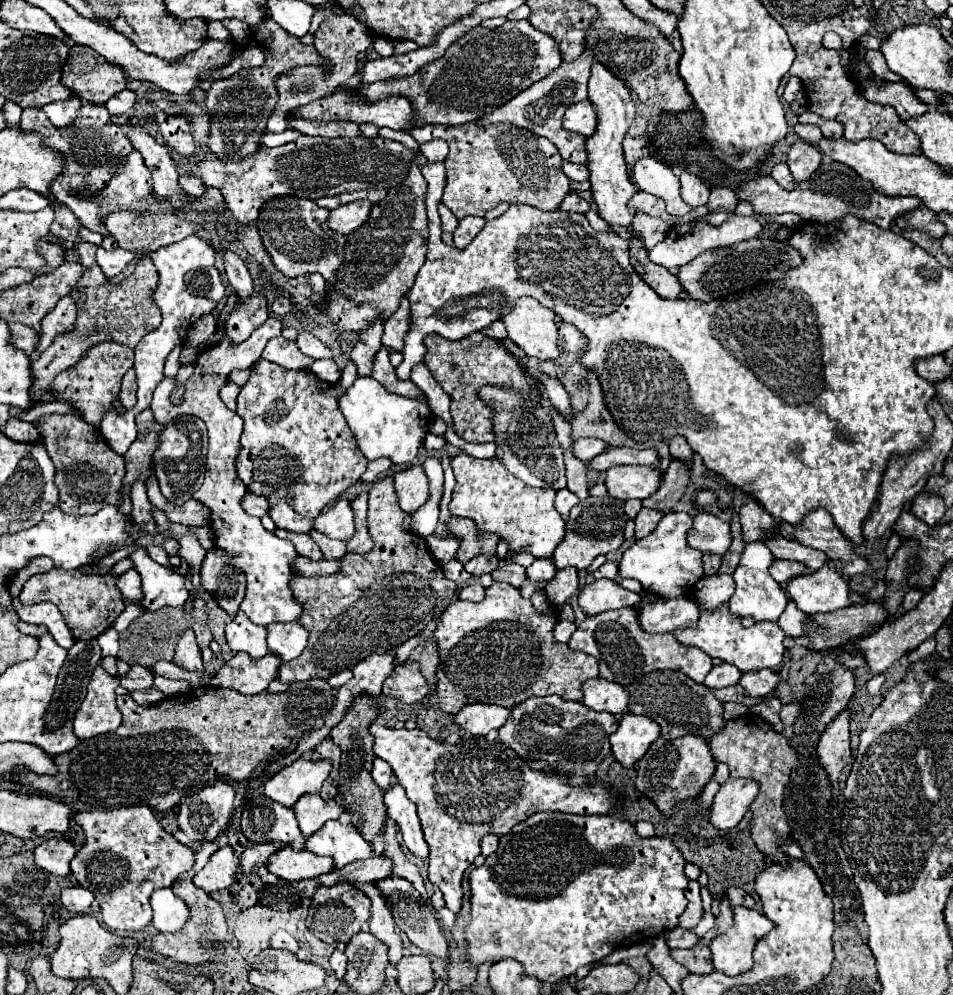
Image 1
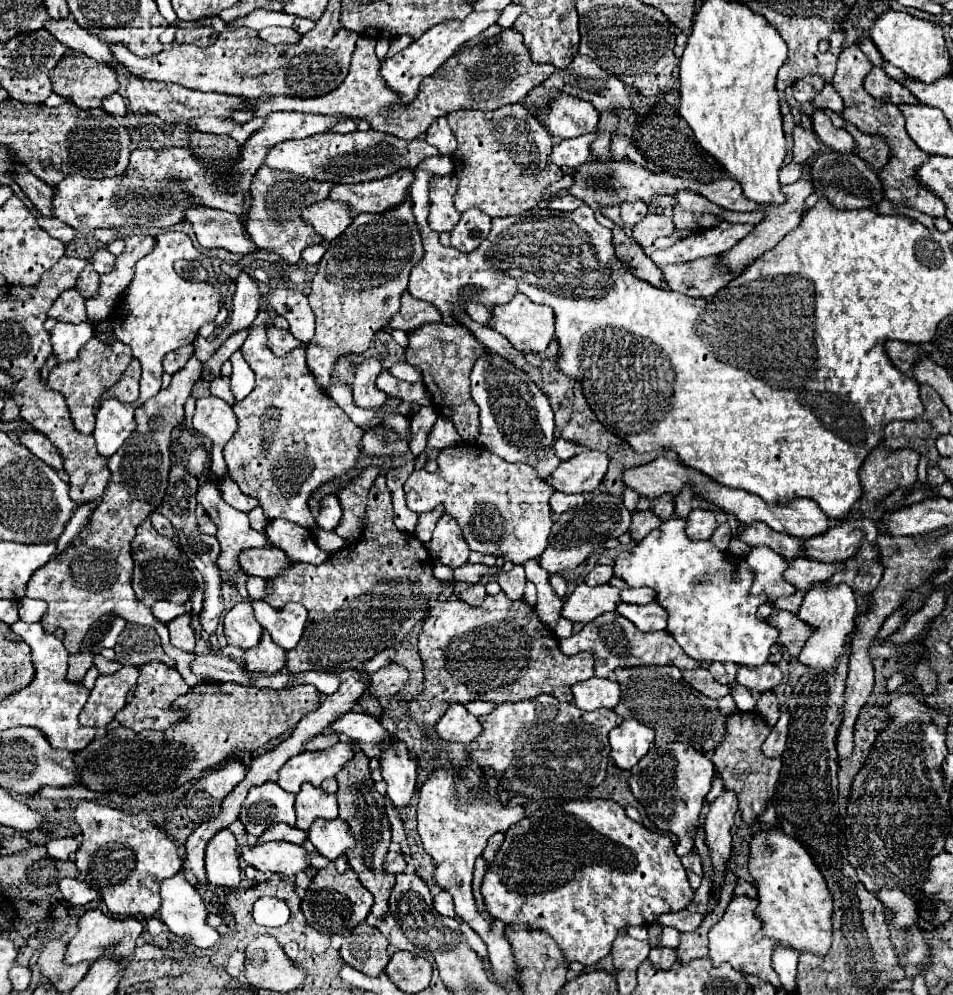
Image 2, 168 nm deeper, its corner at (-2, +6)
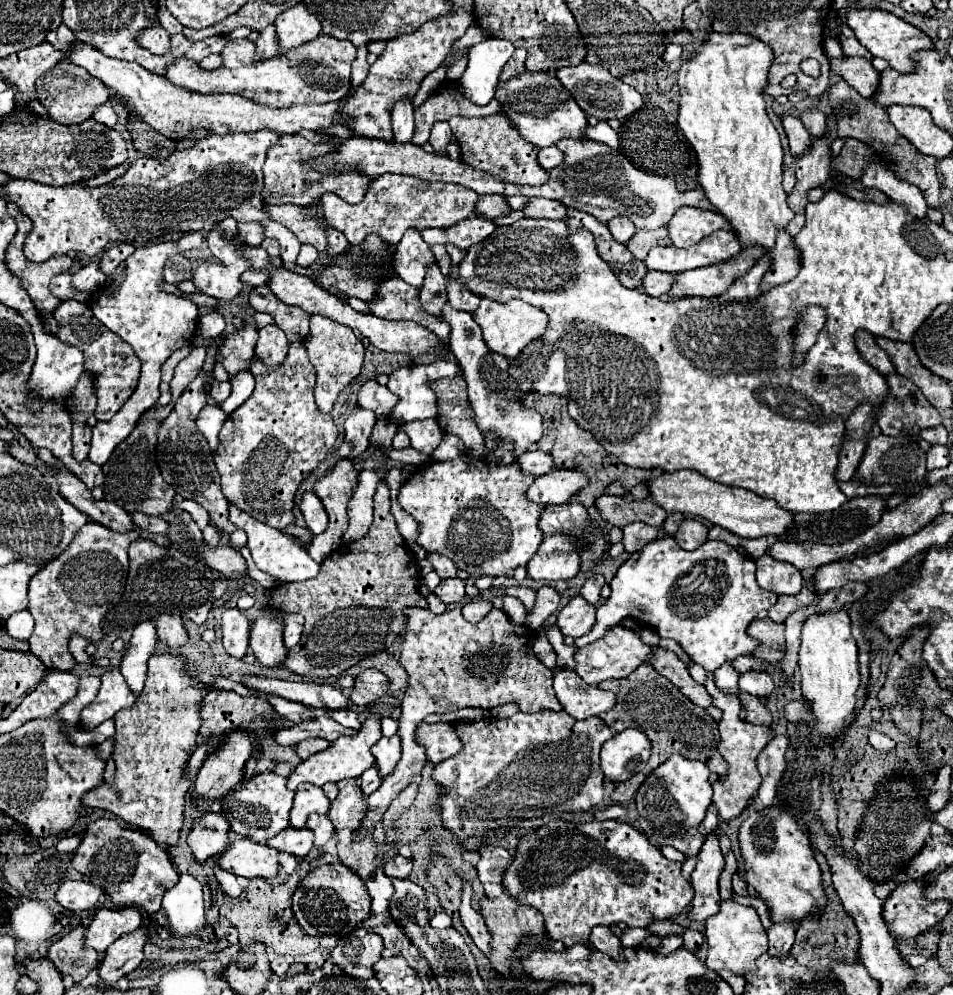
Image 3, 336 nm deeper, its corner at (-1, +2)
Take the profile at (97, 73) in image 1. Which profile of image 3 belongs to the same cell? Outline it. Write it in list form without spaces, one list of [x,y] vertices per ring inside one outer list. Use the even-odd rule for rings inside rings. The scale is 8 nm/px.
[[[69,60],[59,62],[53,66],[53,70],[49,70],[49,74],[37,78],[37,92],[37,98],[49,112],[47,116],[61,124],[81,124],[83,120],[91,118],[93,110],[99,104],[105,104],[111,96],[109,88],[99,78],[93,78],[89,72],[85,72],[81,66],[71,64]]]

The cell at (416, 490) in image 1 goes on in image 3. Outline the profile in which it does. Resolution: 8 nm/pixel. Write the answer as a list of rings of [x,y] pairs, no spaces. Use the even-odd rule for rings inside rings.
[[[463,452],[455,460],[425,464],[415,470],[399,490],[399,504],[419,522],[419,544],[427,552],[449,556],[461,570],[467,570],[471,576],[509,576],[515,568],[527,566],[543,540],[539,518],[545,506],[527,498],[527,490],[533,482],[535,476],[523,474],[517,462],[503,466],[485,458],[471,458],[469,452]]]

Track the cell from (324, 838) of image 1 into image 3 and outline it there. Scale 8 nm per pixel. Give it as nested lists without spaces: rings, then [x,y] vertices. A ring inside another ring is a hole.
[[[311,814],[309,816],[309,826],[315,832],[315,848],[323,850],[323,846],[327,844],[327,840],[335,834],[333,824],[329,820],[329,816],[319,816],[319,814]]]

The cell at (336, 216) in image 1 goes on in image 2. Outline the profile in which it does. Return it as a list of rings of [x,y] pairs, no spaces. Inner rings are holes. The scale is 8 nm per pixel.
[[[326,198],[306,206],[302,210],[302,220],[310,224],[320,234],[320,238],[324,238],[324,242],[332,242],[350,226],[352,214],[342,202],[330,202],[330,198]]]

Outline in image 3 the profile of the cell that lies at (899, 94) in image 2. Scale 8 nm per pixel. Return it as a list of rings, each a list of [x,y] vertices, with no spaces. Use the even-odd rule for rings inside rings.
[[[841,58],[831,60],[831,70],[835,70],[841,78],[845,78],[861,96],[873,98],[879,90],[881,76],[865,58]]]

